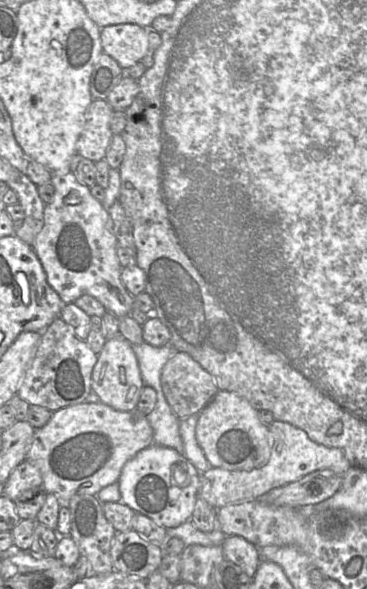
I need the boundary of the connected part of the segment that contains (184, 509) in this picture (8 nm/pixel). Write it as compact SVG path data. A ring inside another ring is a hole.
M152 444L139 451L124 465L118 480L121 501L136 513L141 513L157 525L174 528L190 520L200 489L201 473L183 453L173 448ZM176 465L186 469L190 482L180 487L173 477Z

